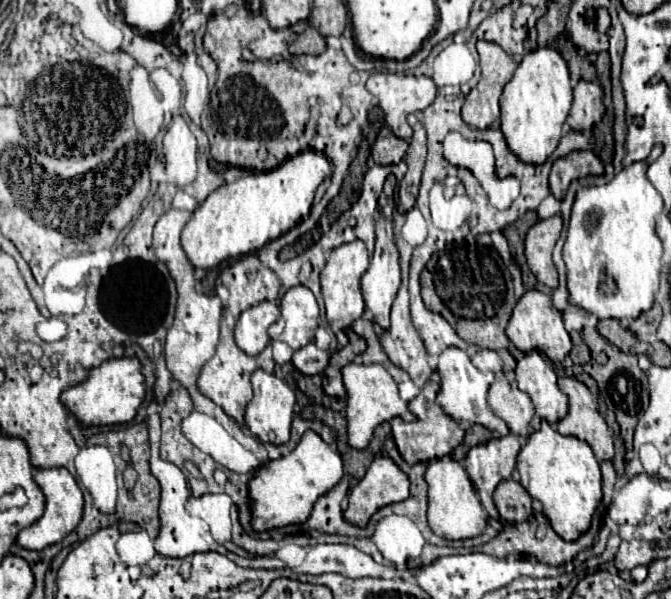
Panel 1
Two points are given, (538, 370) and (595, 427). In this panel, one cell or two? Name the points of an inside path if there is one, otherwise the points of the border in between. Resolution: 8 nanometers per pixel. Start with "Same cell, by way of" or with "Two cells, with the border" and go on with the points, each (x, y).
Two cells, with the border (555, 426), (556, 423), (559, 423), (568, 414), (568, 396), (557, 386), (557, 380), (559, 375)

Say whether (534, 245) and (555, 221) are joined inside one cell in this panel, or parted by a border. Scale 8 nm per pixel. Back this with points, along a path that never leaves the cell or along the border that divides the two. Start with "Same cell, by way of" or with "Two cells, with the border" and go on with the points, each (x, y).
Same cell, by way of (532, 239)

